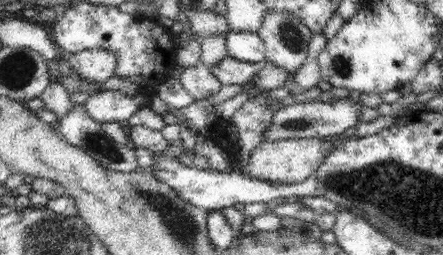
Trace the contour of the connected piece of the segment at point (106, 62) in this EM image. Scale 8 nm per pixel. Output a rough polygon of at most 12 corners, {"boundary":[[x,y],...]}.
{"boundary":[[106,49],[67,56],[77,76],[106,82],[115,75],[117,58]]}

